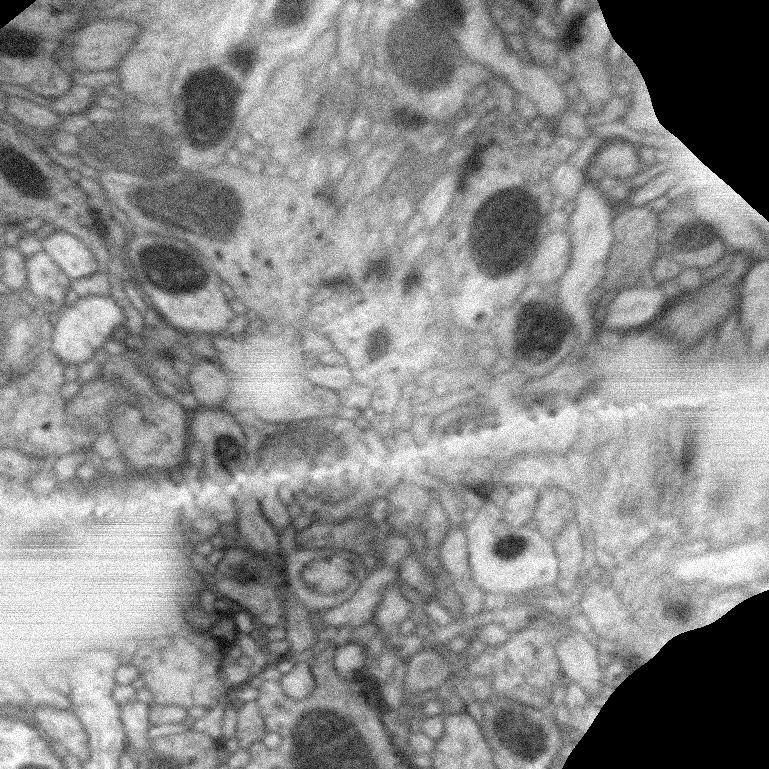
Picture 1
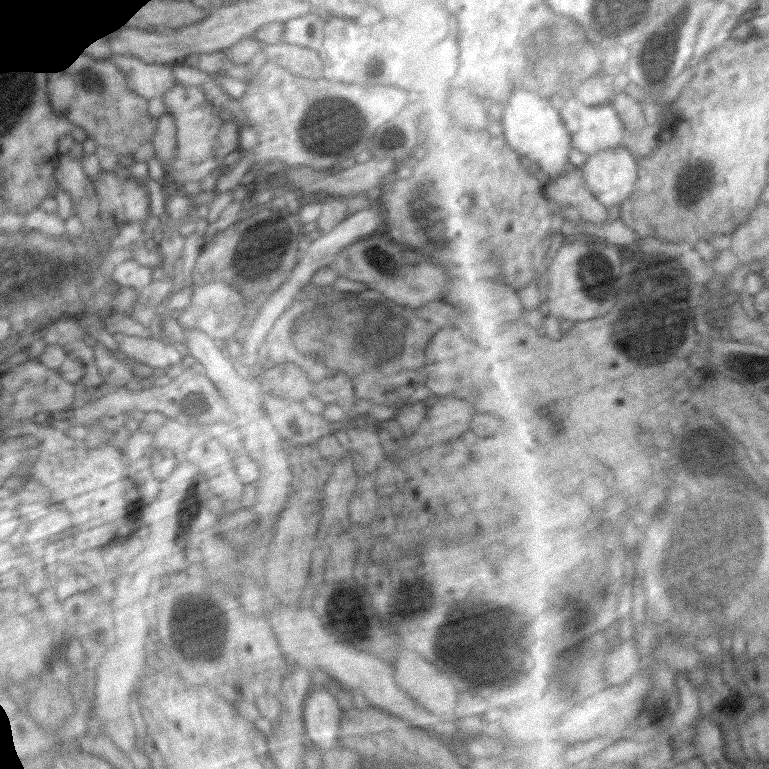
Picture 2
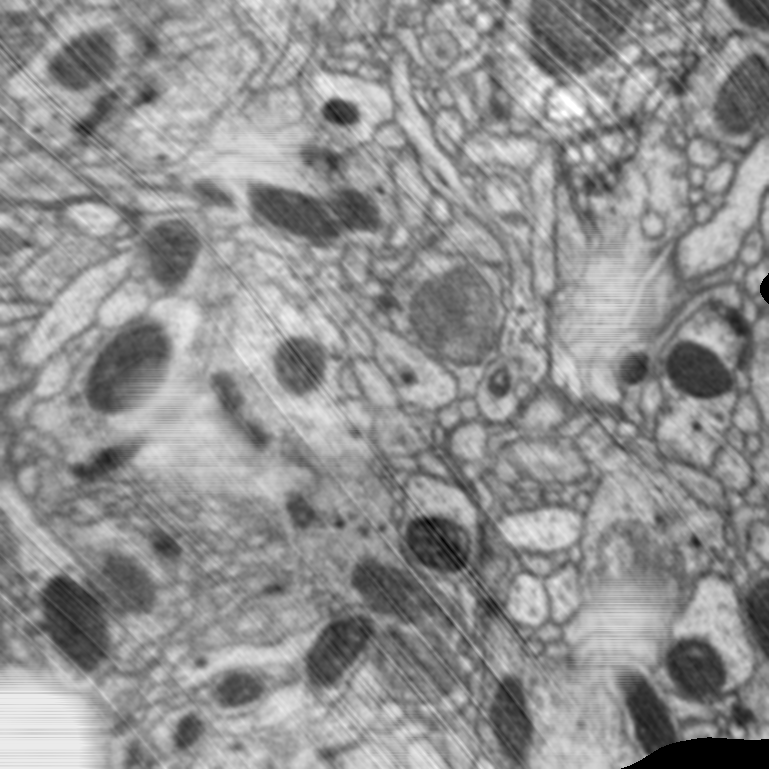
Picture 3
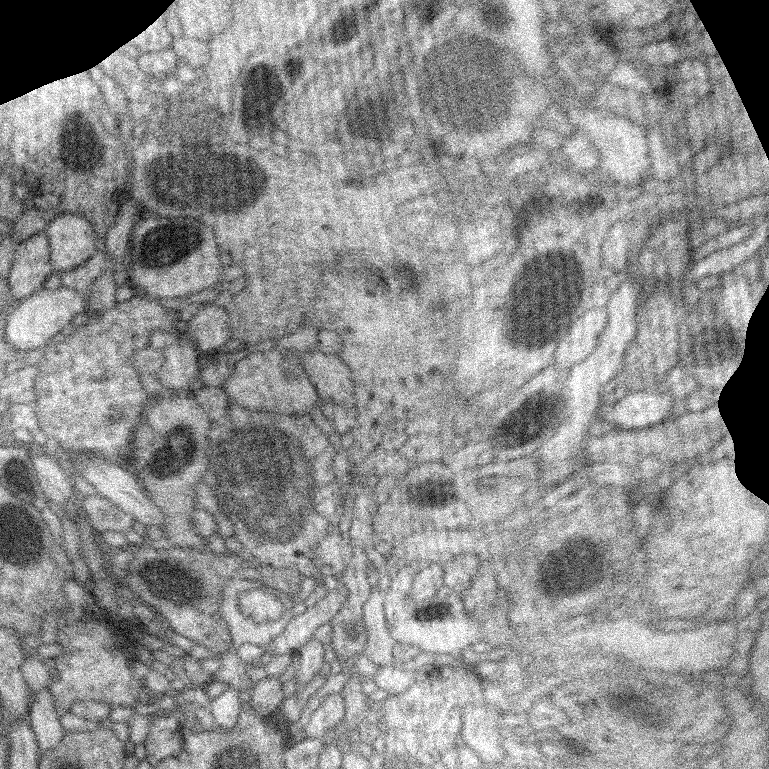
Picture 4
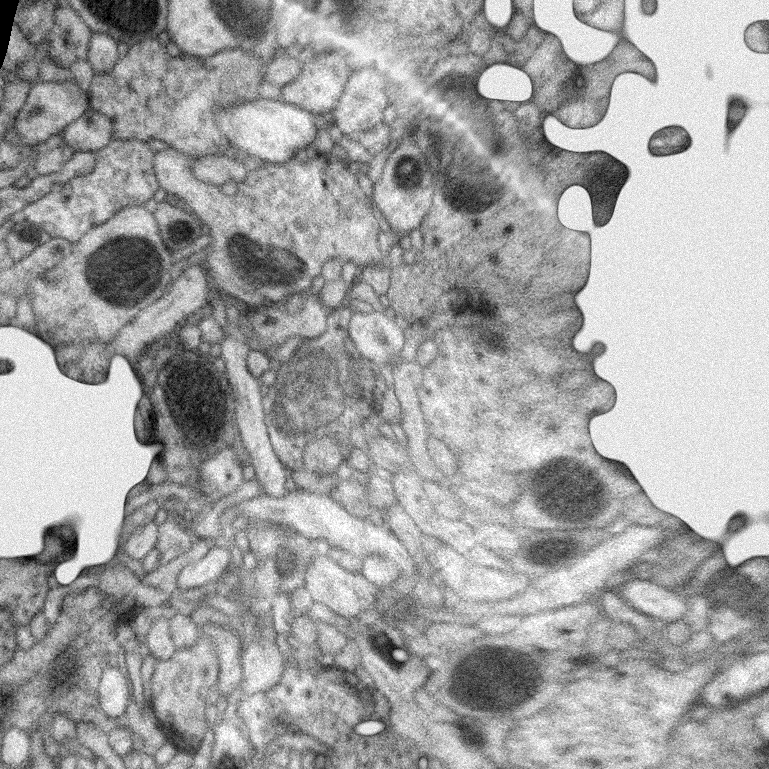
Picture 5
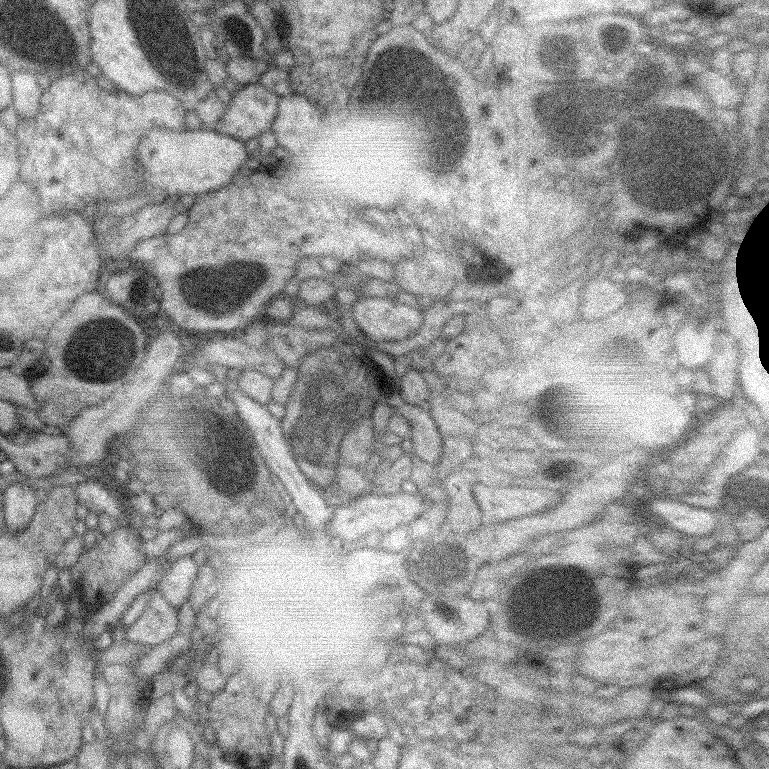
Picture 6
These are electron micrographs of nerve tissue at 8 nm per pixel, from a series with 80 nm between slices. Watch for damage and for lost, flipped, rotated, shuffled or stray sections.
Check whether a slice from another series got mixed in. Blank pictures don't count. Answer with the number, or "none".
none

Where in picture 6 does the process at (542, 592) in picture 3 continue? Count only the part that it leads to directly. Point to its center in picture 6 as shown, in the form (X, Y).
(296, 126)

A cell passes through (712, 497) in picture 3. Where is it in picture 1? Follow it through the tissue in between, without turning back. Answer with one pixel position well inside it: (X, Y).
(8, 462)

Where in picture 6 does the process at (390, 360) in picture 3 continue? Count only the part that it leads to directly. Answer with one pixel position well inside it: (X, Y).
(381, 319)

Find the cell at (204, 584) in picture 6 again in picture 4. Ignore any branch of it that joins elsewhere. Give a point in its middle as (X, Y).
(233, 673)

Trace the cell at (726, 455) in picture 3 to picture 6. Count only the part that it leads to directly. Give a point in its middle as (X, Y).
(16, 211)

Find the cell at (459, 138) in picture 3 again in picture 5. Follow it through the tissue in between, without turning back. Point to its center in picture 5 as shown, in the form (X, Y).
(215, 561)

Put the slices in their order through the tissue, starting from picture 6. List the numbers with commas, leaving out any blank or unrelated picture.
6, 5, 2, 4, 1, 3

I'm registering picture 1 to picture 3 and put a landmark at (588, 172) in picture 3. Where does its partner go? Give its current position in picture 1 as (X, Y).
(250, 641)

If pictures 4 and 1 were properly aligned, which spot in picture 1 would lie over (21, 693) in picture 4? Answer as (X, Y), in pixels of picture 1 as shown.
(114, 716)

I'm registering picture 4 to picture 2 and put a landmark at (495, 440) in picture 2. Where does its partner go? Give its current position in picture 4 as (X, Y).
(344, 328)

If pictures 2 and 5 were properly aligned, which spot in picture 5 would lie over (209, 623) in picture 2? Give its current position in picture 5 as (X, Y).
(492, 667)

